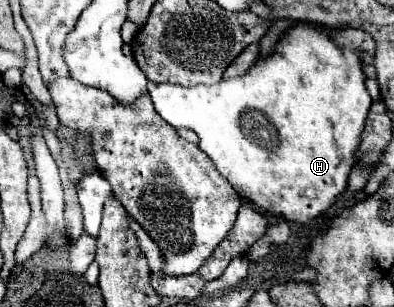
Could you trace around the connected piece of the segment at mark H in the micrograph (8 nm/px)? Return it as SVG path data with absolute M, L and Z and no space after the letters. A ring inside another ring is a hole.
M297 23L297 25L291 25L285 35L277 41L275 49L271 55L267 57L259 57L255 61L255 65L243 75L243 77L235 77L235 79L227 79L227 81L219 81L211 87L207 85L195 85L195 87L179 87L179 85L159 85L159 83L153 83L149 81L149 95L153 99L153 105L155 105L155 111L167 121L171 123L173 127L189 127L193 129L197 135L199 135L199 149L205 151L211 161L215 163L215 167L219 169L219 173L245 197L249 199L253 205L257 205L259 209L263 211L269 211L273 215L283 215L285 219L289 221L297 221L297 223L307 223L311 219L315 219L319 213L323 213L325 209L329 209L335 201L335 197L347 187L347 177L349 177L349 171L355 163L355 157L353 153L357 151L359 143L361 143L361 133L363 133L363 127L365 127L365 119L367 119L367 113L369 113L369 107L371 107L371 97L367 95L367 87L365 87L365 73L361 69L361 53L367 51L369 54L375 54L375 41L371 39L369 33L363 33L359 29L337 29L333 31L337 35L327 35L327 29L321 29L321 27L313 27L313 25L303 25L303 23Z

